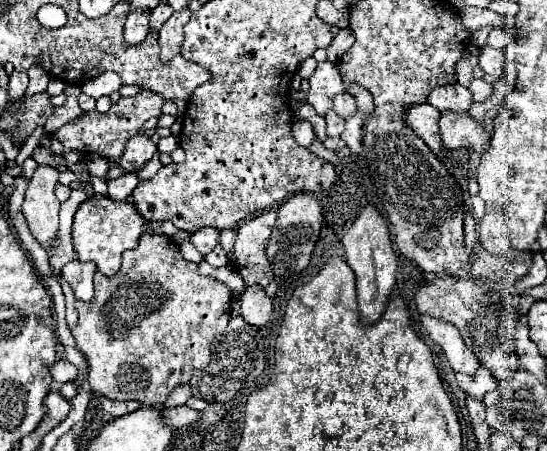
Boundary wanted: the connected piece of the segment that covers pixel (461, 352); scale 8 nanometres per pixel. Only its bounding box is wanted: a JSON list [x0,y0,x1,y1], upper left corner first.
[421,315,479,375]

